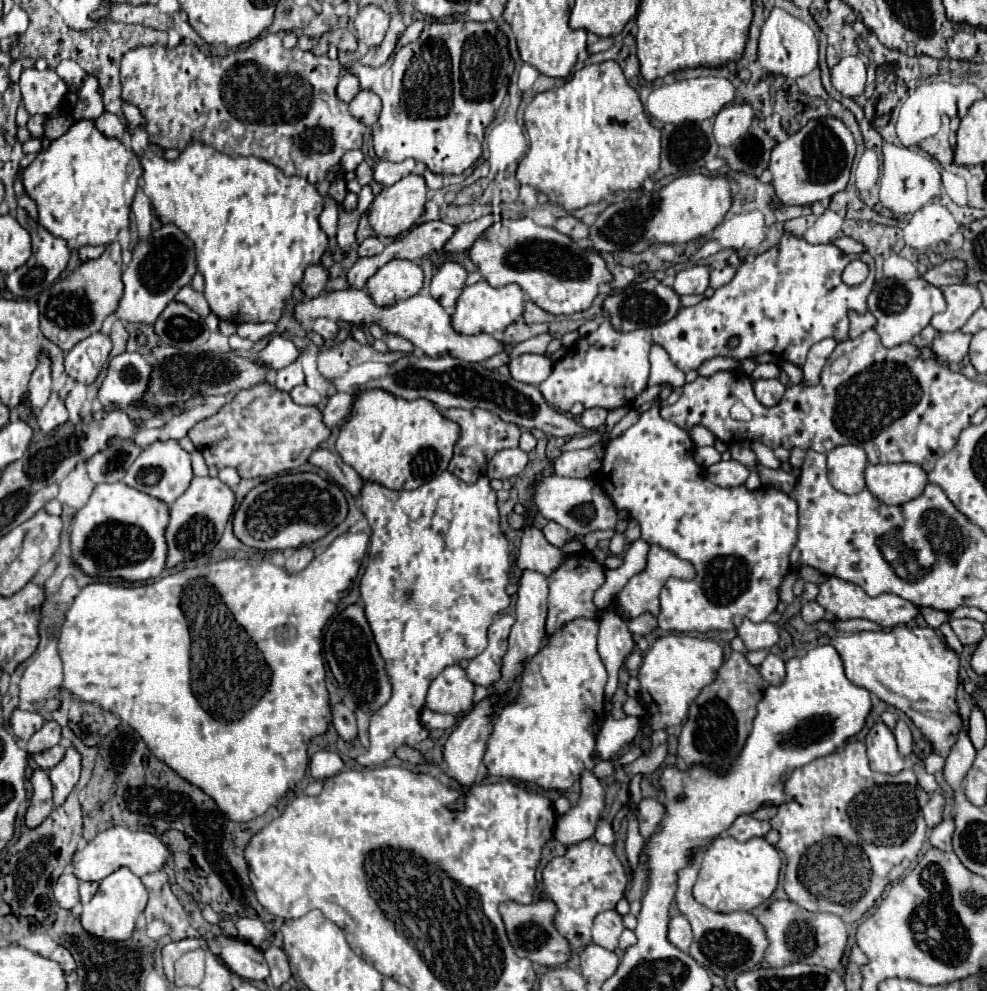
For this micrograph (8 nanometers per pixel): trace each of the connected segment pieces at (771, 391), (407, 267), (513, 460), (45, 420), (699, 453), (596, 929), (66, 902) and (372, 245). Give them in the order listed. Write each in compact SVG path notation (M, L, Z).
M755 380L753 388L755 388L757 400L767 408L779 404L785 392L785 386L779 380Z
M391 260L367 282L367 292L381 308L415 296L423 288L423 270L411 260Z
M507 448L501 450L493 456L487 468L489 478L499 478L499 480L509 480L517 474L521 474L527 466L527 454L521 448Z
M51 394L49 402L43 406L41 410L41 418L39 418L39 426L41 426L41 432L45 436L51 436L55 428L59 428L61 424L67 422L67 408L65 404L59 400L57 394Z
M713 446L701 447L695 450L695 460L697 460L697 464L701 464L703 468L707 468L707 466L719 462L719 460L721 460L721 454L719 454Z
M617 910L601 912L593 920L593 942L599 944L599 946L603 946L603 948L615 950L617 948L617 940L621 936L623 928L625 926L623 926L621 916L617 914Z
M63 874L53 888L57 904L67 910L71 910L75 904L79 904L79 890L77 888L79 888L79 880L73 874Z
M371 236L371 238L367 238L361 246L359 246L359 256L375 256L375 254L379 254L381 250L383 250L385 246L375 238L375 236Z

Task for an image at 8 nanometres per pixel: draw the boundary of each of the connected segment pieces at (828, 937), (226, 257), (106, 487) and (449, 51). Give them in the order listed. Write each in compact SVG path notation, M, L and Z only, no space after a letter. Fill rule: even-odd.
M775 900L763 914L759 914L759 922L763 924L769 938L769 948L761 962L763 968L779 968L785 964L803 962L833 970L841 964L841 956L847 944L847 928L839 916L807 912L791 900Z
M133 128L133 134L131 134L131 146L135 150L135 154L139 156L139 162L141 162L141 168L143 168L143 192L147 194L147 198L151 200L153 208L165 208L165 224L169 224L169 208L173 208L173 224L183 230L187 234L187 228L189 228L189 238L195 240L195 252L197 252L197 272L203 274L205 278L205 300L209 302L211 306L211 312L219 318L219 320L227 320L227 322L235 322L235 324L241 324L241 322L273 322L277 324L279 318L281 318L281 310L283 310L283 304L285 300L291 296L293 288L301 282L303 278L303 272L307 266L311 264L321 264L321 256L325 254L327 250L327 244L329 244L329 238L327 234L321 230L319 226L319 214L323 210L323 196L317 192L317 188L313 184L309 184L305 178L301 176L285 176L281 168L269 164L267 160L261 160L261 158L255 158L255 156L227 156L223 152L217 152L213 146L205 146L203 142L189 142L189 146L175 158L175 160L165 160L161 156L155 156L151 150L149 150L149 138L147 138L147 132L143 128Z
M125 482L97 484L71 524L71 558L91 578L123 578L147 582L165 570L165 524L169 506L145 496Z
M493 20L479 24L479 22L431 22L431 28L421 34L417 42L417 52L411 48L411 52L405 52L405 60L409 66L413 66L417 56L417 70L415 72L415 90L405 90L405 68L407 64L403 60L397 62L397 56L393 56L391 66L371 68L363 66L361 62L355 62L351 66L351 74L357 76L361 90L371 90L383 100L383 110L379 114L379 120L373 124L373 148L379 160L391 160L401 162L405 158L413 158L419 162L425 162L427 168L435 174L461 174L463 170L471 168L479 156L481 156L481 144L483 134L489 122L495 118L497 110L501 108L505 88L509 84L509 76L514 72L515 66L510 60L503 60L501 50L507 46L505 34L499 32L497 24Z

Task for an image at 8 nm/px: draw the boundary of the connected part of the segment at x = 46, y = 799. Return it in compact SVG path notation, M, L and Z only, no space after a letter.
M35 770L31 776L31 784L33 784L33 798L31 804L27 808L25 814L25 826L27 828L37 828L53 810L53 800L51 800L51 784L49 784L49 776L45 770Z

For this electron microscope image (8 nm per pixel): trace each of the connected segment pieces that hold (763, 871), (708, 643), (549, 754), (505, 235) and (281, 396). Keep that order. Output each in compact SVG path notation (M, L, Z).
M719 836L701 856L693 896L697 902L701 902L713 912L729 914L737 910L753 910L775 892L779 870L781 870L779 852L765 838L737 842L731 836Z
M667 634L661 636L643 656L639 668L640 694L649 694L657 704L657 713L652 715L651 724L655 730L677 726L685 720L689 704L697 698L697 692L711 684L717 676L717 670L723 664L723 650L713 640Z
M599 620L565 622L529 664L515 702L495 718L483 762L491 776L535 782L545 790L569 790L583 770L593 770L595 736L605 718L603 688L607 670L597 652Z
M531 218L495 222L473 242L469 258L491 286L515 282L525 290L531 302L549 314L575 314L587 310L597 296L599 284L611 280L611 272L597 252L577 248L569 236L555 228L539 226Z
M261 382L249 390L241 390L235 394L235 398L223 406L215 416L197 422L189 430L189 438L195 444L195 448L203 454L207 466L211 462L217 468L231 466L237 470L241 478L269 478L281 472L289 472L305 464L315 448L319 448L321 442L325 442L331 434L331 428L325 426L321 410L317 406L299 406L291 400L291 396L283 390L277 390L269 382Z

